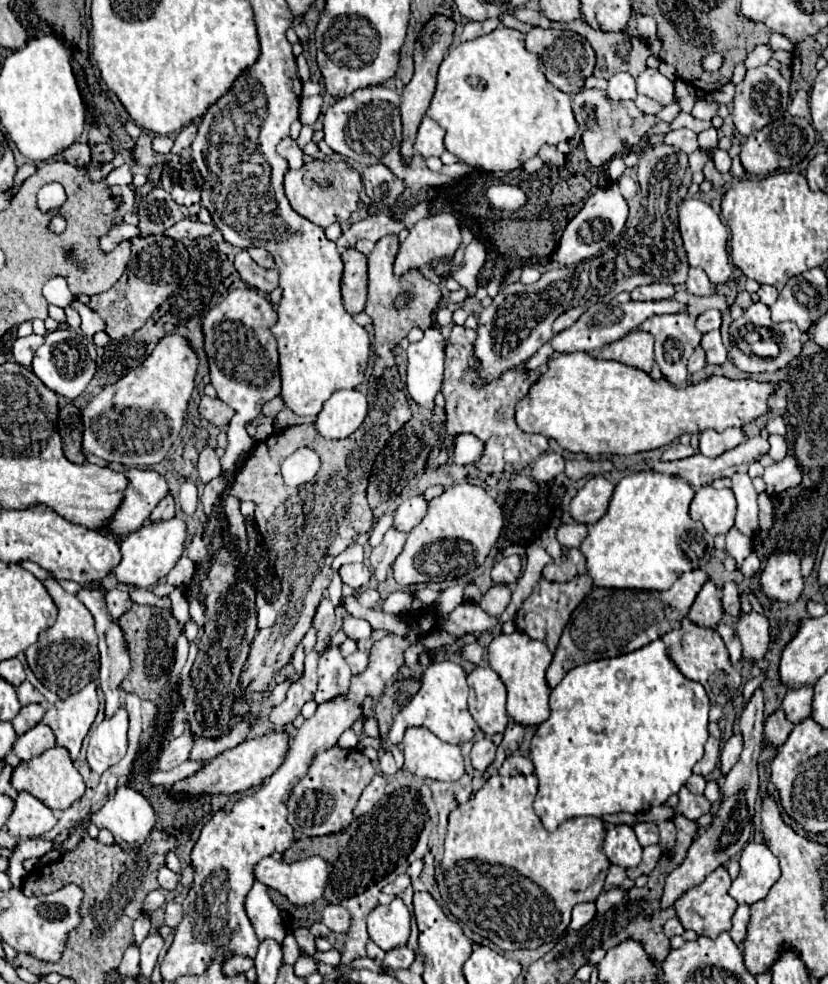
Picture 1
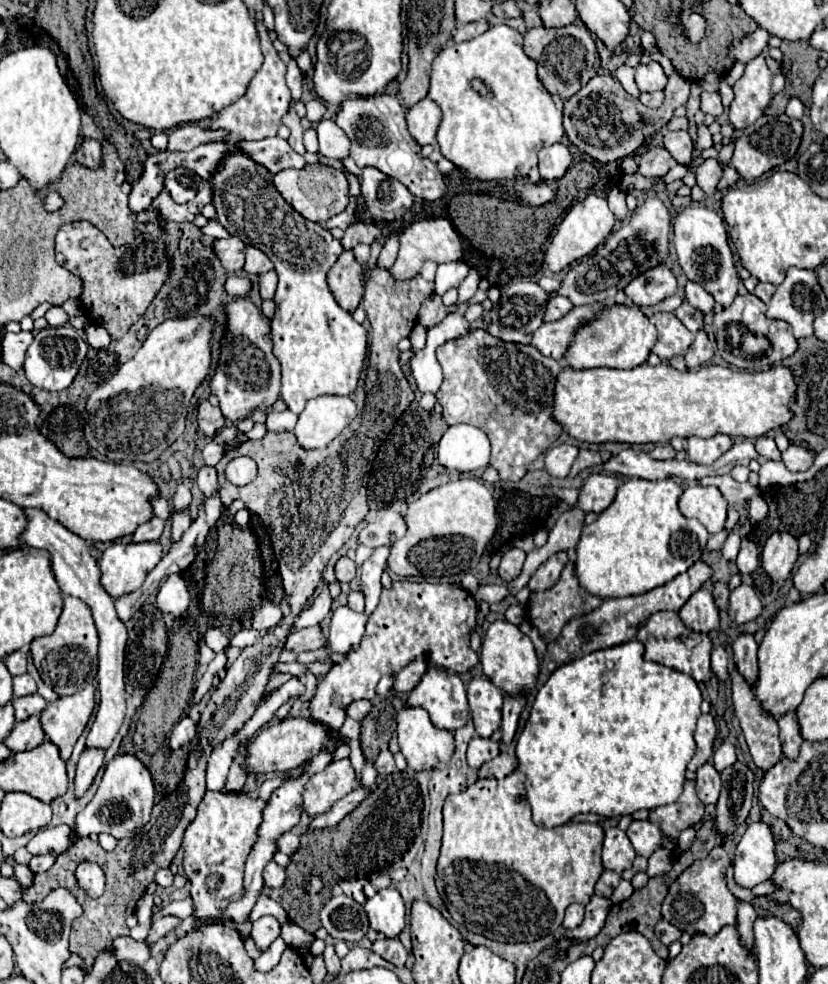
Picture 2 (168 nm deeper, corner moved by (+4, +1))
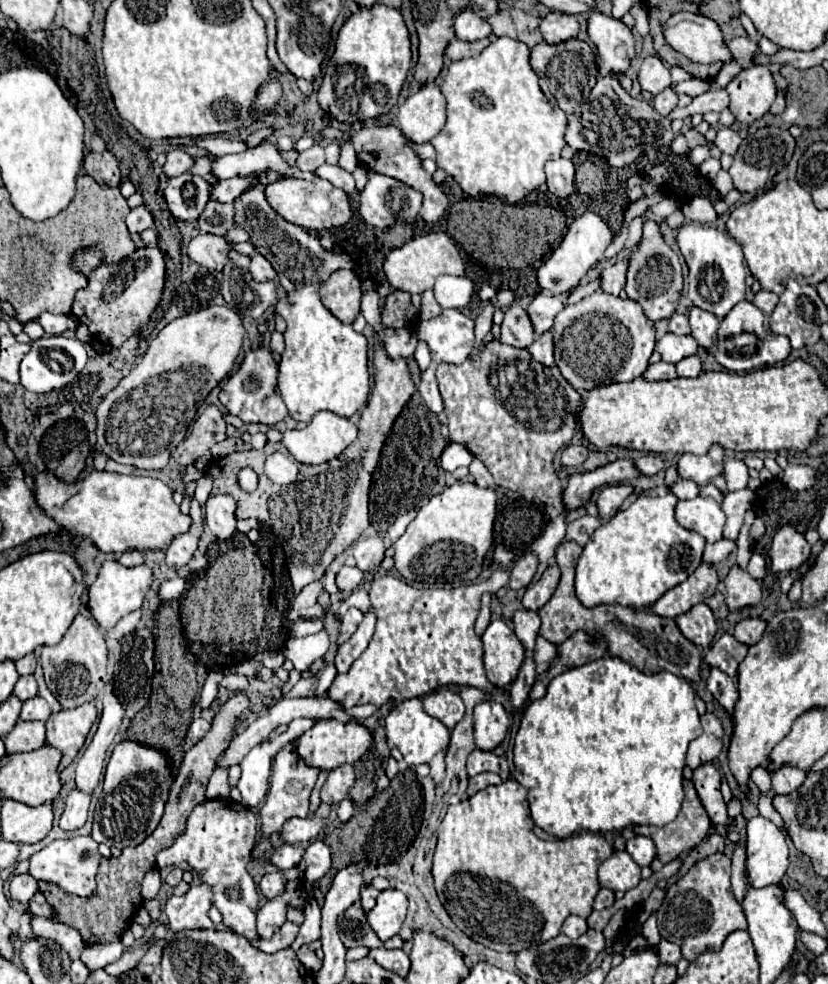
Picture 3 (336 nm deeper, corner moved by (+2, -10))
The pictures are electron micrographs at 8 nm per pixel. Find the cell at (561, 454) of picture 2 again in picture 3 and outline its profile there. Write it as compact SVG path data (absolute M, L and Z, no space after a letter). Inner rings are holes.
M570 445L570 447L566 447L562 451L562 457L560 457L562 467L580 467L582 461L588 457L588 453L590 451L586 447L582 447L582 445Z

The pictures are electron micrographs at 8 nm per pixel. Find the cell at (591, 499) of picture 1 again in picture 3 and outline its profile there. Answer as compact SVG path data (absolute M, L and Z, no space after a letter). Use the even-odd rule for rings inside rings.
M606 485L600 489L600 495L596 499L598 505L598 513L600 519L606 523L608 519L612 519L616 515L616 511L620 509L620 505L626 501L626 497L632 495L632 487L630 485Z

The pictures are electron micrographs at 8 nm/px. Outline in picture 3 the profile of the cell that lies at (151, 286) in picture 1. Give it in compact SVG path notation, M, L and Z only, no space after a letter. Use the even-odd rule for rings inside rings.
M156 245L136 249L132 257L118 263L106 263L100 247L76 249L72 269L88 279L88 287L78 291L72 305L72 315L78 323L88 325L92 339L110 347L122 347L134 331L144 325L162 299L164 289L164 257Z

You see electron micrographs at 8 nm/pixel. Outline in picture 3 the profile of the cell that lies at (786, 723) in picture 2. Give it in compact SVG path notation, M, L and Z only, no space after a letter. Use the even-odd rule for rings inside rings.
M784 765L772 775L772 791L776 795L792 793L794 789L798 789L798 785L802 785L804 777L806 777L806 771L792 767L792 765Z

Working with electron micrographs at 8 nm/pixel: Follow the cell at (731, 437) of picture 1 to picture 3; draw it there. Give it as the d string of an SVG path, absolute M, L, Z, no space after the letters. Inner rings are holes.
M712 445L708 455L698 457L692 453L682 453L678 459L678 473L684 479L692 479L698 485L706 485L712 477L720 475L724 469L724 449L720 445Z

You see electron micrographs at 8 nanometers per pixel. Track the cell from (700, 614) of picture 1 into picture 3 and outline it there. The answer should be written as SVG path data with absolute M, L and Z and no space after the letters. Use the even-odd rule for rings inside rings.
M706 603L694 605L688 613L680 615L676 619L676 623L678 623L682 635L702 649L706 649L712 643L716 629L718 629L716 619L714 619L714 615Z

